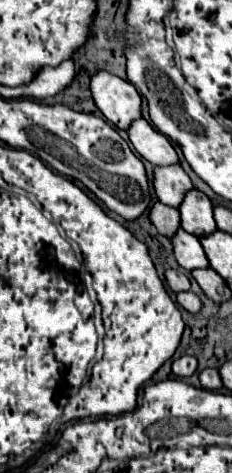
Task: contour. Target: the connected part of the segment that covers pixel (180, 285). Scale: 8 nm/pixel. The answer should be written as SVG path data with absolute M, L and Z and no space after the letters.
M166 270L164 272L164 276L166 276L166 282L168 282L168 286L174 290L174 292L184 292L184 290L190 290L190 280L182 274L182 272L178 272L178 270Z

